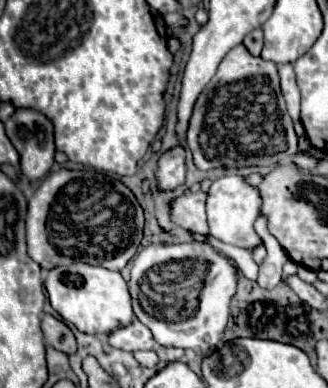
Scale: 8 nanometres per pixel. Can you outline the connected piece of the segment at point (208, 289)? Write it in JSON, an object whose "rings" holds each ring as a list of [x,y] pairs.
{"rings":[[[192,242],[192,244],[154,244],[154,246],[148,246],[144,248],[132,262],[132,276],[130,276],[130,292],[132,296],[140,290],[140,278],[146,274],[146,270],[158,266],[158,264],[166,264],[166,262],[180,262],[184,258],[194,258],[198,262],[204,262],[208,266],[206,270],[206,278],[202,282],[202,292],[200,292],[200,304],[198,304],[198,310],[194,316],[186,318],[186,320],[180,320],[180,322],[164,322],[164,320],[156,320],[152,318],[150,314],[146,314],[140,306],[140,302],[132,302],[134,304],[134,312],[138,316],[138,320],[142,324],[146,324],[152,334],[154,334],[154,340],[166,348],[188,348],[192,350],[194,354],[208,354],[210,350],[218,348],[222,344],[222,338],[224,338],[224,328],[226,328],[226,322],[228,322],[228,316],[230,316],[230,300],[236,292],[236,268],[228,264],[228,258],[220,252],[216,252],[208,242]]]}

